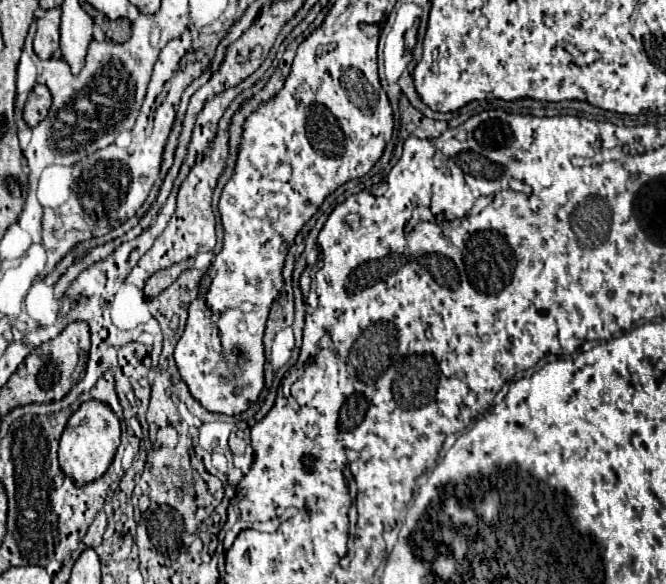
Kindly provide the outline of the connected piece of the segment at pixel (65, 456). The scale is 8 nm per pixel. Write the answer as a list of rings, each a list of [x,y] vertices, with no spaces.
[[[98,400],[82,402],[78,410],[68,418],[60,438],[58,458],[62,470],[68,476],[74,476],[78,484],[86,484],[86,480],[98,480],[98,476],[102,476],[108,470],[118,444],[120,444],[120,420],[112,412],[112,408]]]

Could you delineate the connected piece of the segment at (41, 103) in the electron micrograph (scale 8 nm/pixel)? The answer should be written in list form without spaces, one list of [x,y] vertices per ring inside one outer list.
[[[36,84],[32,92],[28,94],[26,106],[24,106],[24,120],[28,126],[36,126],[42,118],[46,118],[48,108],[52,106],[50,90],[44,84]]]

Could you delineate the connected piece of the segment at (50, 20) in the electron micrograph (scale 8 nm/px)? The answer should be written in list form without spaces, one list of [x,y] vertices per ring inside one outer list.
[[[58,8],[46,10],[42,18],[38,18],[38,30],[34,36],[34,52],[38,58],[48,60],[54,56],[54,52],[60,48],[60,36],[58,36],[58,24],[60,24],[60,12]]]

